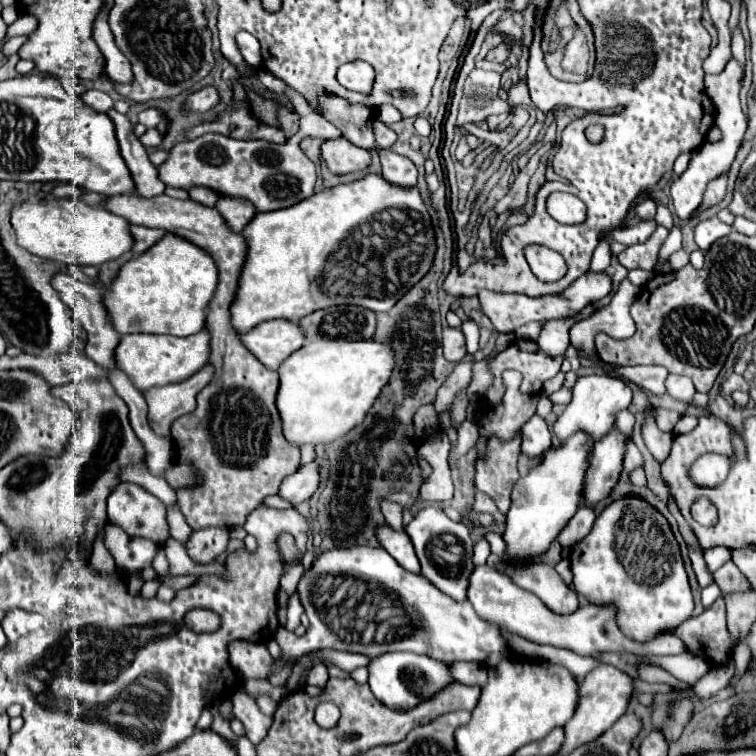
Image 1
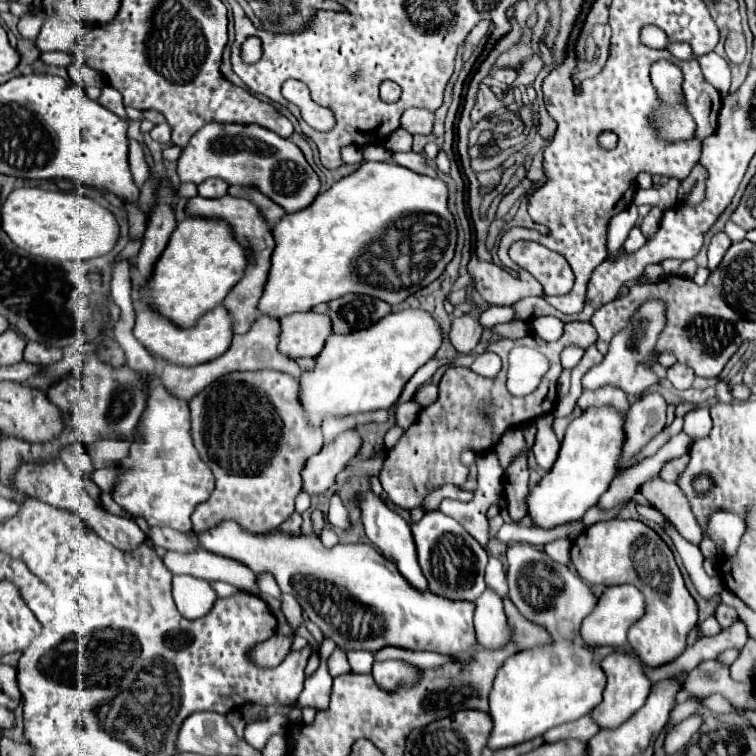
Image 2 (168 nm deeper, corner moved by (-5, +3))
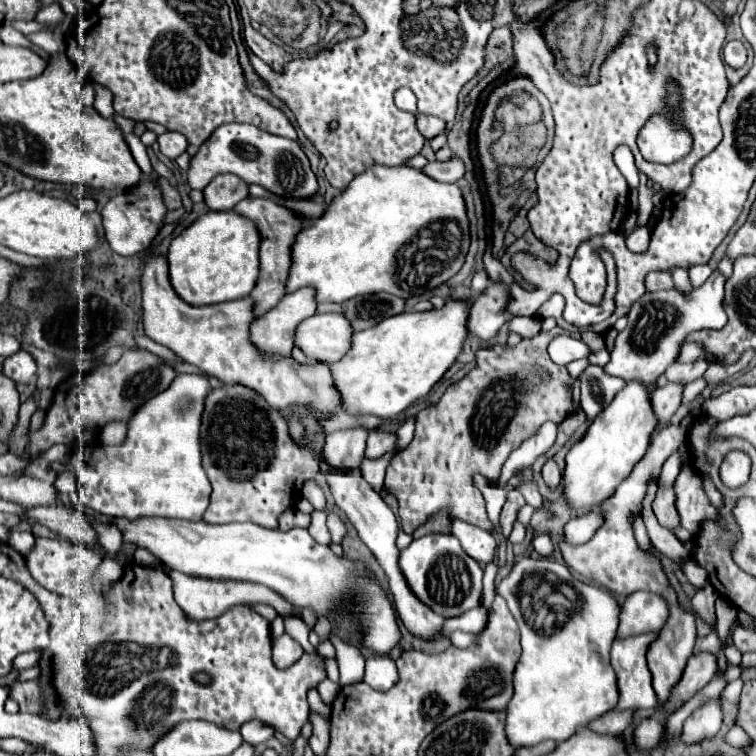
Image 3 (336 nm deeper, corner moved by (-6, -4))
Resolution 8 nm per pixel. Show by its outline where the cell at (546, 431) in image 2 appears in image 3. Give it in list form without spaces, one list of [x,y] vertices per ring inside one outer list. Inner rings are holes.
[[[549,457],[547,463],[543,465],[541,475],[543,475],[543,481],[545,481],[549,487],[557,487],[557,485],[561,483],[561,471],[559,471],[555,459],[551,459],[551,457]]]

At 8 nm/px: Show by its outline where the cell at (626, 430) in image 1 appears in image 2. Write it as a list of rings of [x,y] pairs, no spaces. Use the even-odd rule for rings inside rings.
[[[602,386],[598,390],[582,390],[582,396],[578,398],[578,406],[582,410],[588,410],[592,406],[614,406],[622,412],[628,412],[628,408],[630,408],[624,390],[618,386]]]

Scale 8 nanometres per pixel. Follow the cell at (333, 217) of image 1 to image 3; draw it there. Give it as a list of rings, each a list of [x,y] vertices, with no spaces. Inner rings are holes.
[[[373,165],[367,171],[363,171],[361,175],[357,175],[343,193],[339,193],[323,211],[321,217],[317,217],[315,221],[311,221],[309,225],[305,225],[297,237],[295,237],[295,245],[291,247],[291,273],[287,279],[287,293],[293,293],[301,287],[311,287],[315,289],[315,301],[317,303],[343,303],[351,297],[357,295],[371,295],[371,293],[393,293],[397,297],[409,299],[413,295],[423,295],[435,287],[439,287],[441,283],[449,281],[463,265],[465,255],[469,249],[469,221],[465,215],[465,203],[463,203],[463,195],[461,189],[455,183],[439,183],[431,177],[427,177],[425,173],[411,169],[407,165],[399,165],[399,167],[383,167],[383,165]]]

